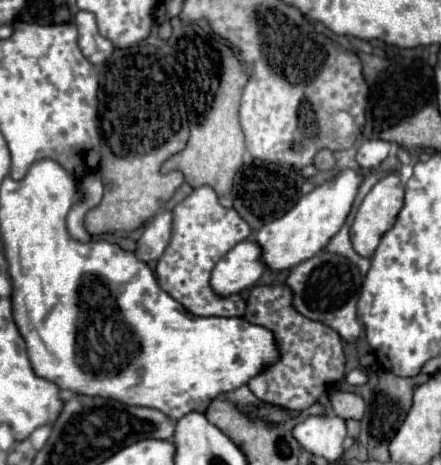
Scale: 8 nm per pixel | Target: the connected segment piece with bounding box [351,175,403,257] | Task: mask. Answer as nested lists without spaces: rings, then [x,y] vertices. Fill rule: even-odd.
[[[387,175],[367,193],[351,225],[351,243],[359,255],[375,253],[383,231],[395,223],[399,207],[403,207],[403,185],[397,175]]]

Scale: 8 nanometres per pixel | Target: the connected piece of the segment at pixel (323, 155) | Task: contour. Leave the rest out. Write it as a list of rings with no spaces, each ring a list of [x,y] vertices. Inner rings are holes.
[[[321,149],[321,151],[315,155],[313,165],[315,165],[317,169],[321,169],[321,171],[329,171],[329,169],[333,169],[333,165],[335,165],[333,153],[331,153],[329,149]]]

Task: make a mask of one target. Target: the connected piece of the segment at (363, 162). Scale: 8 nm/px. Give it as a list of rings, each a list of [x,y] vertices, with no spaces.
[[[367,139],[361,143],[357,151],[357,163],[363,169],[373,169],[389,155],[389,151],[391,151],[391,143],[381,139]]]

